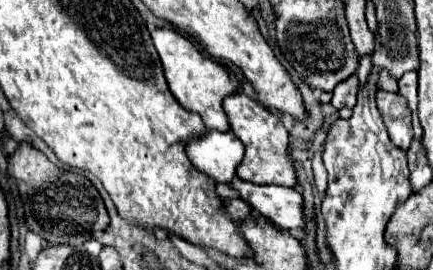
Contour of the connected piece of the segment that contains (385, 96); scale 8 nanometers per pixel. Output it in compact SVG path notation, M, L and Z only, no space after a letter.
M379 91L377 93L377 107L383 115L383 121L389 129L389 137L391 141L407 151L409 143L413 139L413 129L411 129L411 109L407 105L407 101L397 95L397 93L387 93L387 91Z

